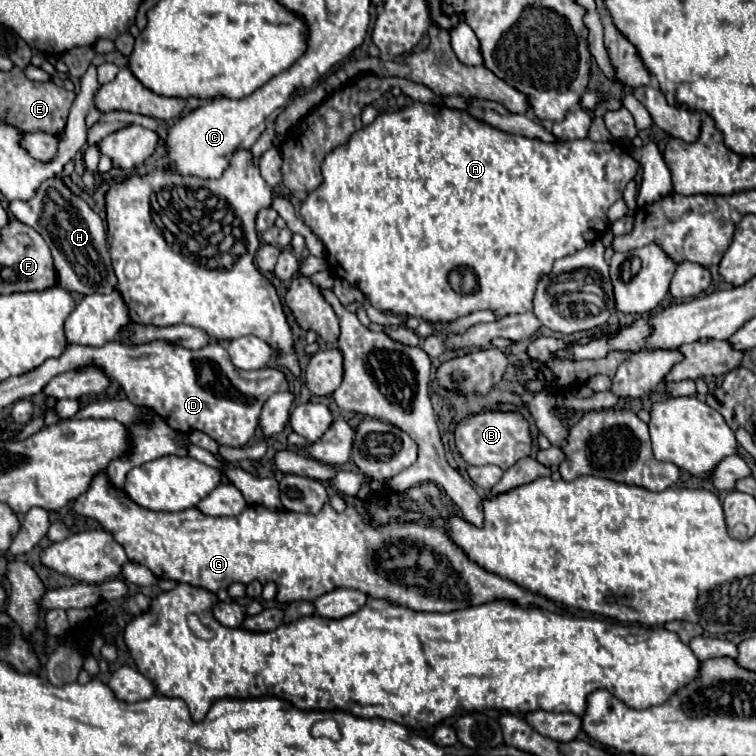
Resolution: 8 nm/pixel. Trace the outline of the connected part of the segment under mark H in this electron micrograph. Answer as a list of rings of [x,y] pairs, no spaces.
[[[52,177],[42,183],[38,193],[28,203],[18,203],[14,207],[14,215],[18,221],[34,227],[48,243],[58,271],[60,287],[80,295],[92,295],[94,291],[108,293],[116,289],[116,275],[112,271],[106,247],[108,243],[104,223],[82,197],[74,195],[64,185],[62,179]]]

